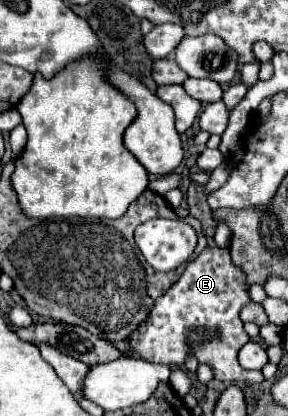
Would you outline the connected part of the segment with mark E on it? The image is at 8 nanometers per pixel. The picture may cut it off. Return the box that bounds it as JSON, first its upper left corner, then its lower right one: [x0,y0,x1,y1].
[124,247,262,385]

